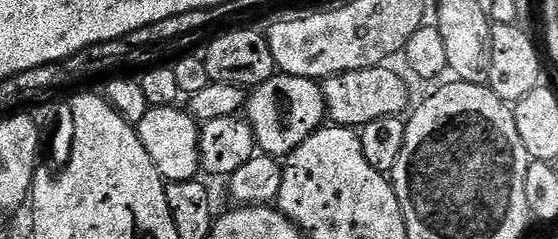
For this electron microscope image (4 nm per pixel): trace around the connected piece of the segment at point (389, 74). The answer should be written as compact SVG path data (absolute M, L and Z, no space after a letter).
M390 65L334 75L322 83L322 92L329 122L336 127L361 129L379 117L401 116L411 106L410 91L405 81Z

